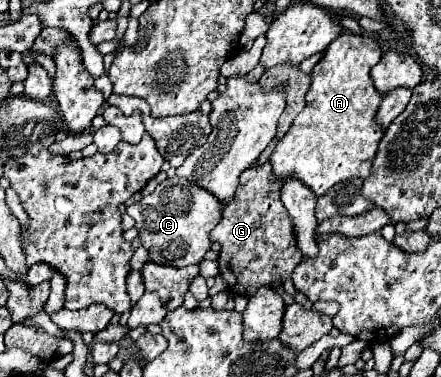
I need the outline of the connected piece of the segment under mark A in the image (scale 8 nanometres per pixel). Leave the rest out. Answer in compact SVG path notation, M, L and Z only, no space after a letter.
M343 32L335 42L323 52L323 58L315 64L311 72L311 88L307 92L307 104L297 114L289 132L277 142L269 162L273 168L273 176L281 182L291 178L301 180L307 188L311 188L317 196L323 196L337 182L351 178L367 178L371 170L371 162L375 158L379 140L383 136L383 128L373 122L373 116L381 104L381 94L375 90L371 80L371 68L381 60L381 44L371 34L353 34Z

